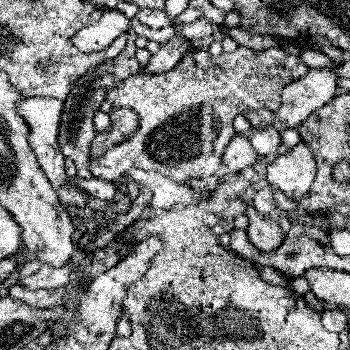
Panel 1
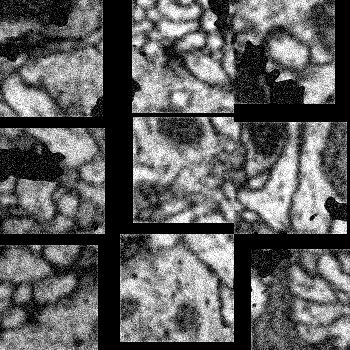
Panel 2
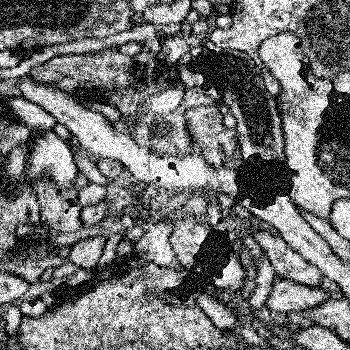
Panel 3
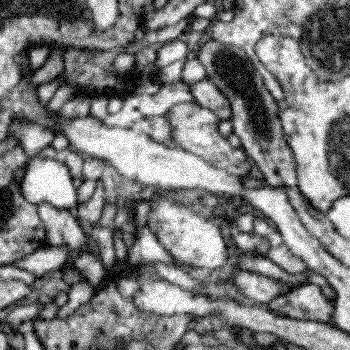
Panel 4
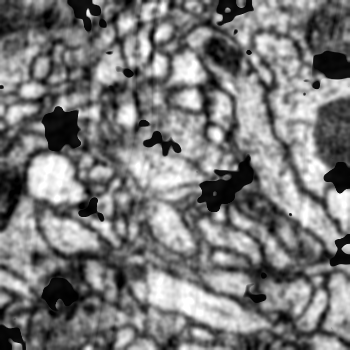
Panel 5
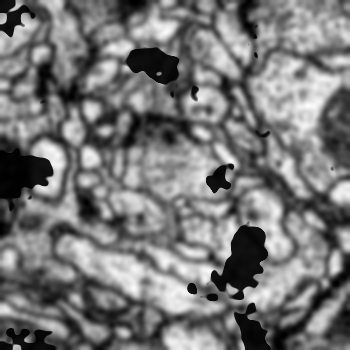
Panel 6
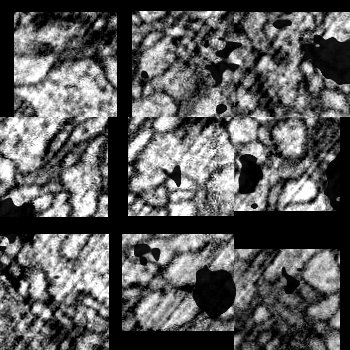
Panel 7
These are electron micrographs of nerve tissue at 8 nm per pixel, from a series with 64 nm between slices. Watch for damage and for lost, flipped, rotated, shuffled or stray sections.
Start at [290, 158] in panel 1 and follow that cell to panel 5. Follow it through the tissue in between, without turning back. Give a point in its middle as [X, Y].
[68, 237]

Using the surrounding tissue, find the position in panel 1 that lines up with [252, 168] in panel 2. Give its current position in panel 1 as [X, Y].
[91, 166]

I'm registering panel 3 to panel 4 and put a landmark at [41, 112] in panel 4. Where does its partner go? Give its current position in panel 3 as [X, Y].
[42, 98]

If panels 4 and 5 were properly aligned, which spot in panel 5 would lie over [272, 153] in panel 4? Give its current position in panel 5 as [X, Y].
[264, 147]

